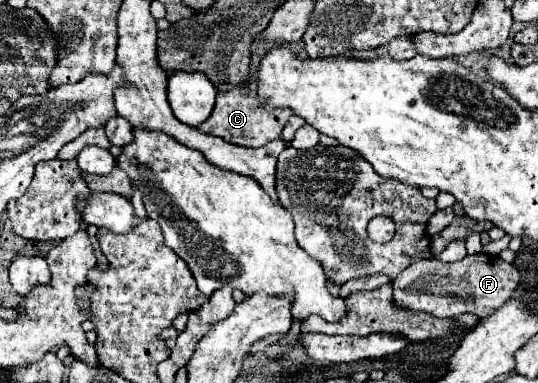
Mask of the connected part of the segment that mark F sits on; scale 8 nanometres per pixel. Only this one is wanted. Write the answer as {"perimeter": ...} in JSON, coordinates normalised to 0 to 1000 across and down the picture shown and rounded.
{"perimeter":[[[870,663],[851,684],[822,684],[810,674],[777,679],[762,689],[736,731],[732,747],[732,783],[740,799],[799,815],[814,830],[855,825],[866,815],[885,820],[888,830],[907,825],[918,804],[926,804],[944,773],[959,757],[967,736],[963,705],[937,684],[929,668],[918,663]]]}

